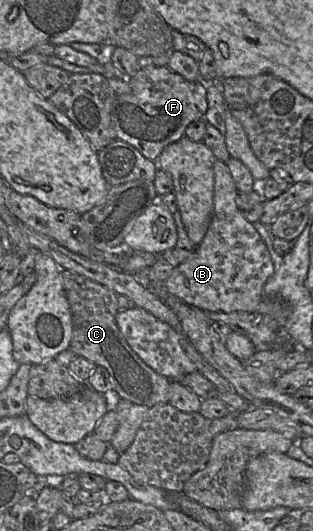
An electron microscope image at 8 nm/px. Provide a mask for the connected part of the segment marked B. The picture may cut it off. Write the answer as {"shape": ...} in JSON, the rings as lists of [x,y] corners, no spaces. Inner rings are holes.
{"shape":[[[215,160],[213,216],[208,230],[191,255],[178,266],[174,267],[170,276],[163,283],[163,288],[171,295],[191,307],[206,312],[231,313],[236,311],[257,312],[263,299],[263,287],[273,275],[274,265],[270,253],[254,225],[247,221],[237,206],[237,190],[232,175],[225,162]]]}

